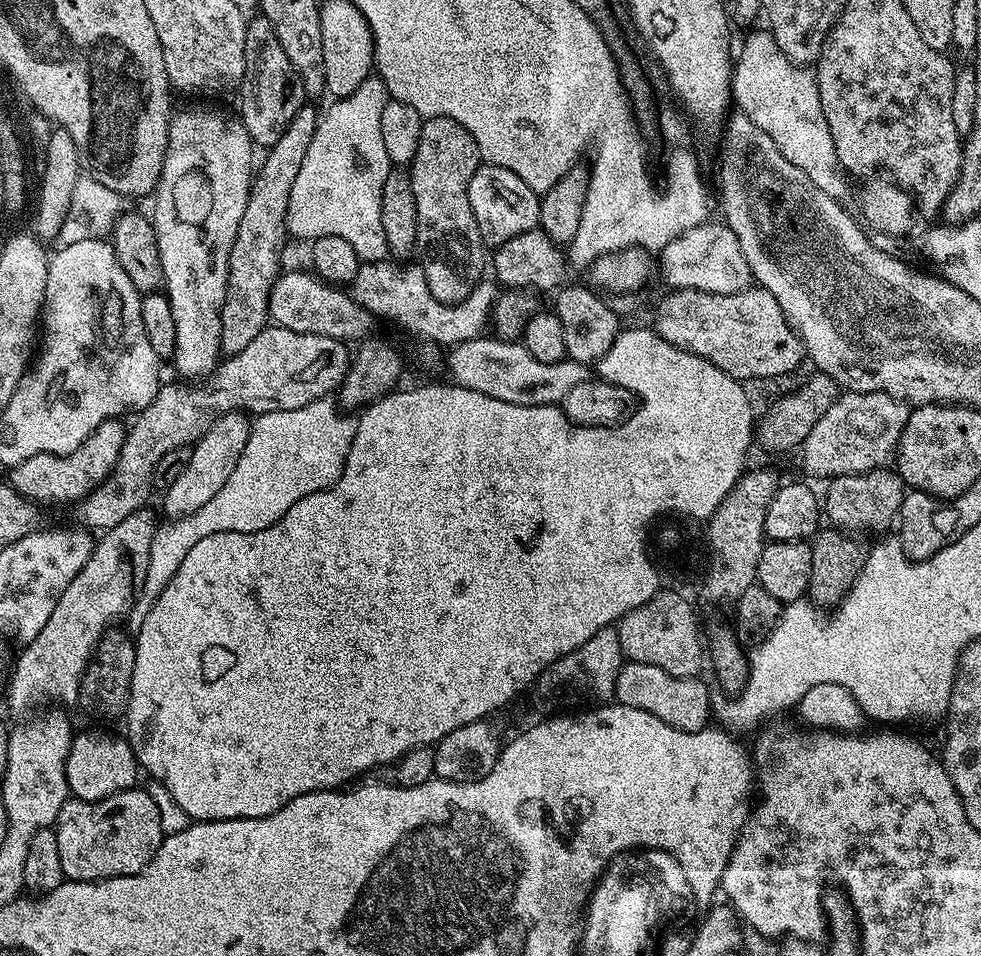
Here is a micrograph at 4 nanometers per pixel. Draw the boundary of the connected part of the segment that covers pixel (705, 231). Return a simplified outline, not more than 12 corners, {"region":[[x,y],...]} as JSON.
{"region":[[723,222],[660,249],[669,289],[738,294],[750,262]]}

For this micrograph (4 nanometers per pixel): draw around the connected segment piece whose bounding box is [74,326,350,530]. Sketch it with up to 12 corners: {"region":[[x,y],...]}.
{"region":[[264,328],[203,382],[161,383],[114,470],[74,512],[88,530],[149,503],[154,470],[228,412],[331,397],[350,348]]}

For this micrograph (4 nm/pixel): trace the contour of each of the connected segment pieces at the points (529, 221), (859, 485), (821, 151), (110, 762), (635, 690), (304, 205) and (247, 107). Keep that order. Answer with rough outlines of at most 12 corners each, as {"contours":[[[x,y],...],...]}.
{"contours":[[[481,163],[470,210],[485,245],[539,225],[540,196],[514,170]],[[891,467],[827,481],[822,508],[853,534],[893,527],[906,485]],[[771,31],[732,69],[734,104],[798,170],[848,192],[815,75]],[[73,737],[69,793],[101,801],[135,787],[140,767],[125,737]],[[624,662],[615,699],[697,732],[712,700],[695,676]],[[379,78],[331,101],[288,203],[289,237],[389,259]],[[263,14],[246,23],[240,121],[271,148],[306,104]]]}

